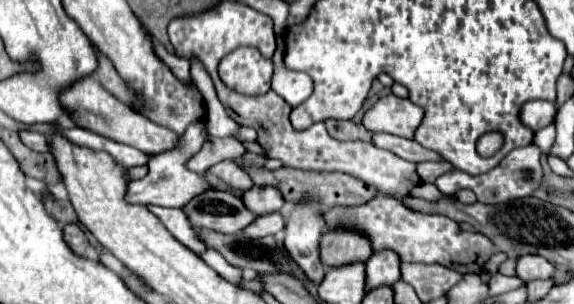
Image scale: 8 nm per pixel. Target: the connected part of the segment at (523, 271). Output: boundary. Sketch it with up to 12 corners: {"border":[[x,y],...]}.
{"border":[[541,255],[517,259],[523,281],[551,279],[555,267]]}

